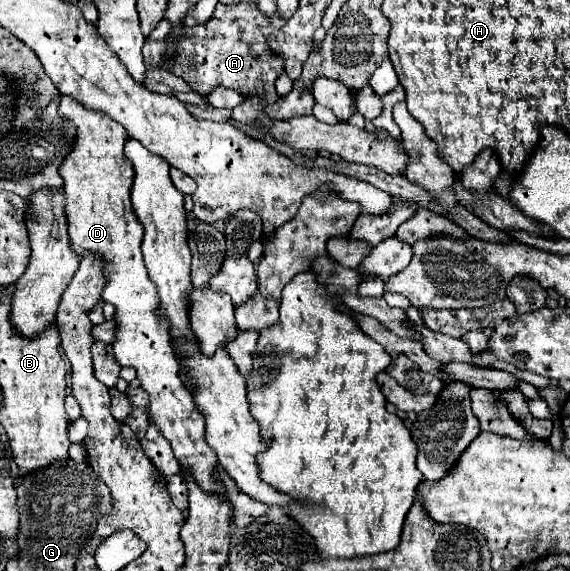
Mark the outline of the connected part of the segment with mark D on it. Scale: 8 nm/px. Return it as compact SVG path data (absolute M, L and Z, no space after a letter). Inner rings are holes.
M68 96L60 98L60 112L64 118L78 126L78 144L74 152L62 162L60 176L64 180L66 206L64 214L68 220L70 246L84 258L84 254L96 254L104 262L106 286L102 300L116 308L116 338L112 342L114 358L120 366L136 370L136 378L142 390L148 392L148 418L158 426L160 434L170 442L174 456L180 464L180 474L190 474L204 492L218 492L214 478L218 460L204 438L204 416L200 416L192 402L190 390L178 376L180 364L170 348L170 322L158 316L158 292L154 282L148 278L140 244L142 226L134 220L131 203L131 187L134 169L124 156L126 132L120 124L114 124L110 116L90 112Z

